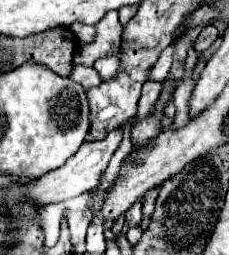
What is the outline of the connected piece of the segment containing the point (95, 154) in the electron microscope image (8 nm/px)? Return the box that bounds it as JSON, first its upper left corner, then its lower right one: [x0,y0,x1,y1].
[27,129,123,205]

